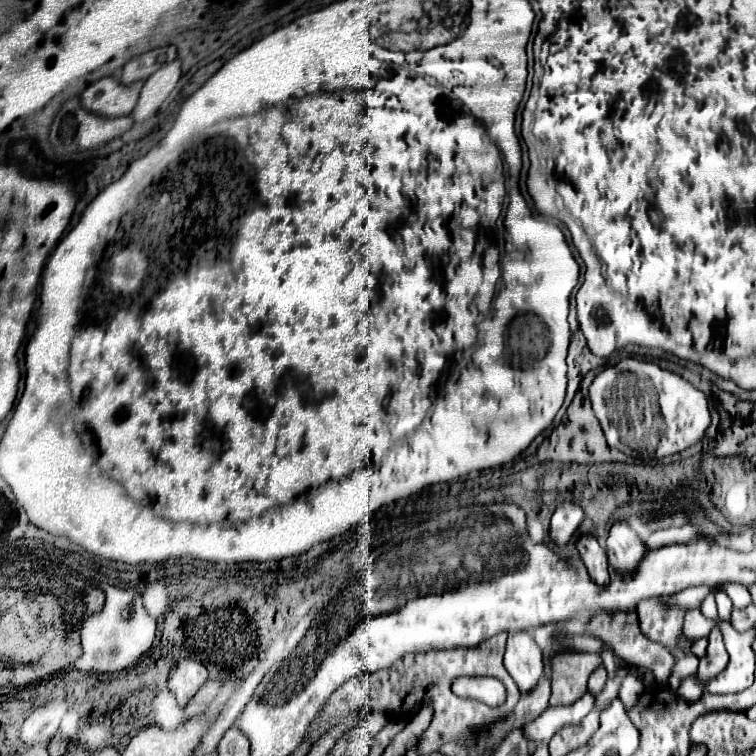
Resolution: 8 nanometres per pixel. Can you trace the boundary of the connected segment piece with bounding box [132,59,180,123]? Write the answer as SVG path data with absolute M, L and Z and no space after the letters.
M178 59L174 63L168 63L168 67L162 67L162 71L156 71L154 75L150 75L150 79L146 79L146 83L140 91L140 99L132 111L134 123L142 123L148 117L152 117L160 109L164 99L170 95L170 91L176 87L178 79L180 79L180 61Z

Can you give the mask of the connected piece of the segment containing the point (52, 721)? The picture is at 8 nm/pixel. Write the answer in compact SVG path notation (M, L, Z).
M54 699L42 707L36 707L22 725L22 743L26 747L48 743L58 731L58 725L68 707L70 703L66 699Z

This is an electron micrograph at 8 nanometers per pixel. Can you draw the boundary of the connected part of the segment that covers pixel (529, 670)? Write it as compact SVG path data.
M516 633L508 637L504 665L522 695L528 695L544 673L542 651L528 633Z

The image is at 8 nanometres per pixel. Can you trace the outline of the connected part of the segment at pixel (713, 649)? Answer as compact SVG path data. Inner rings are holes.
M714 629L710 633L710 645L708 645L708 651L706 655L700 659L700 667L698 667L698 679L700 681L710 681L714 679L728 663L728 651L722 643L722 635L718 629Z

